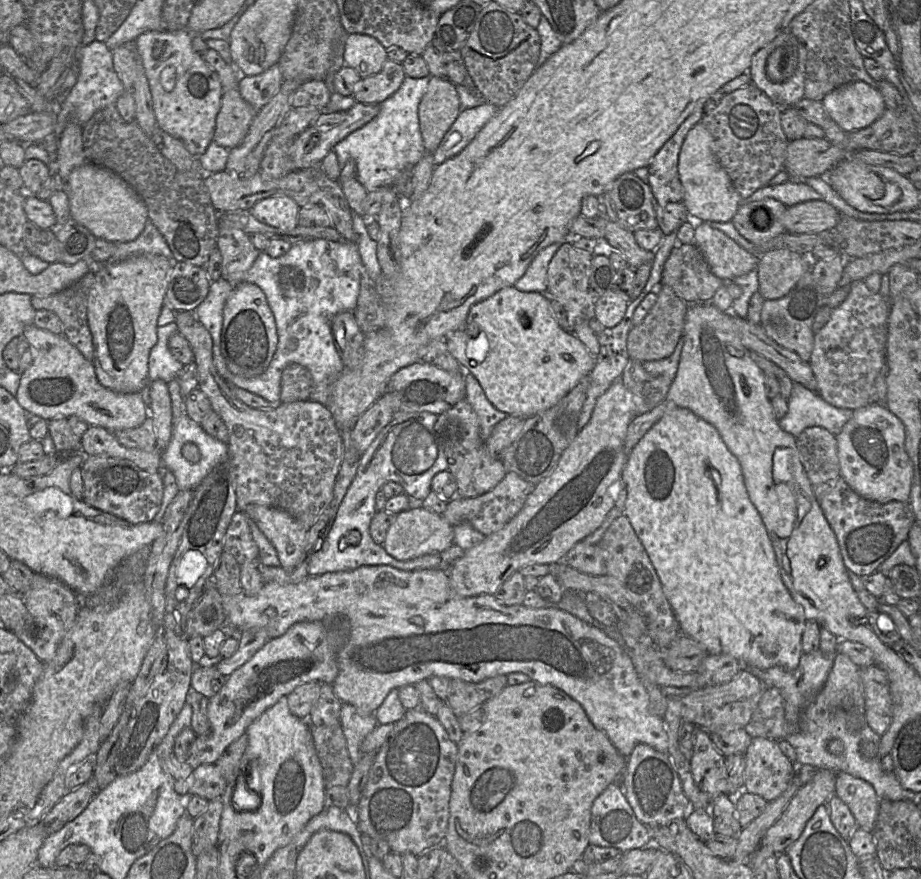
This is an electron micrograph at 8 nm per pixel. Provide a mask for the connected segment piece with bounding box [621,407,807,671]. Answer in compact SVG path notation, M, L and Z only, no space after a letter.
M676 407L669 410L631 449L622 471L621 481L627 489L623 514L628 517L655 568L664 594L679 623L681 633L703 645L708 653L732 656L740 661L744 667L751 666L765 670L779 666L788 671L795 670L804 653L801 640L807 619L803 608L794 601L782 581L775 551L762 519L749 498L740 464L727 449L718 431L689 409Z

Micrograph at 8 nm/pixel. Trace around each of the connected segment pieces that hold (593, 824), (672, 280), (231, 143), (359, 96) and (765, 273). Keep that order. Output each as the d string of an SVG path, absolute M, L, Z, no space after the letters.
M619 782L609 784L595 798L591 808L589 844L613 847L625 853L629 850L653 844L651 830L638 821Z
M692 244L675 246L665 261L660 285L669 286L688 304L711 303L724 281L709 269L702 253Z
M238 88L224 93L216 117L213 141L227 149L241 144L258 110L243 99Z
M387 59L379 73L358 82L353 97L358 103L381 104L400 88L404 78L402 64Z
M776 249L760 256L756 270L759 290L764 300L784 297L801 276L811 269L808 255L801 255L786 249Z

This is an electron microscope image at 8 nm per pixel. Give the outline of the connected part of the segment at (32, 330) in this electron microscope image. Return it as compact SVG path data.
M33 324L24 329L22 337L34 348L33 362L21 373L19 388L15 395L18 403L27 413L33 413L46 420L68 418L74 415L85 421L89 426L99 426L110 432L136 428L149 416L141 392L124 394L102 386L97 379L93 362L87 360L64 335L54 334Z

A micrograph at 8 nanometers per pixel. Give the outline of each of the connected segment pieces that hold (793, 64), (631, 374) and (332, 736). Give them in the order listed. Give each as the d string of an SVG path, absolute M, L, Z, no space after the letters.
M791 36L786 44L778 46L766 59L765 74L774 83L790 78L798 66L799 42Z
M629 359L621 380L631 394L635 415L641 415L666 399L673 379L662 375L651 375L645 371L641 362Z
M341 723L331 726L310 725L310 731L319 758L325 788L347 786L353 773Z

